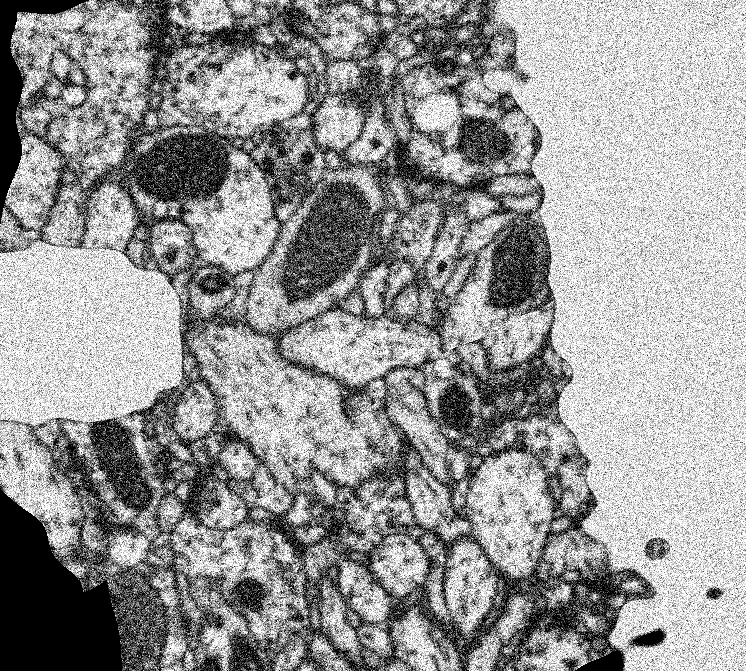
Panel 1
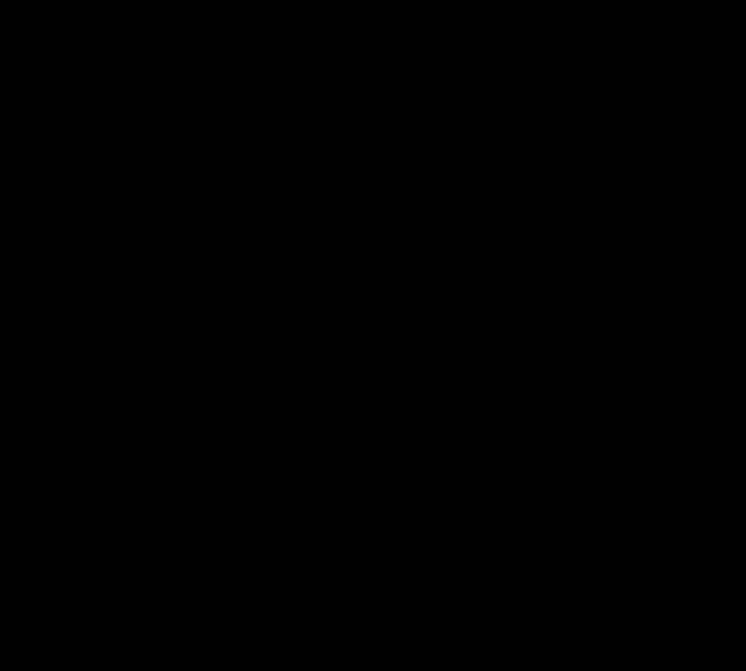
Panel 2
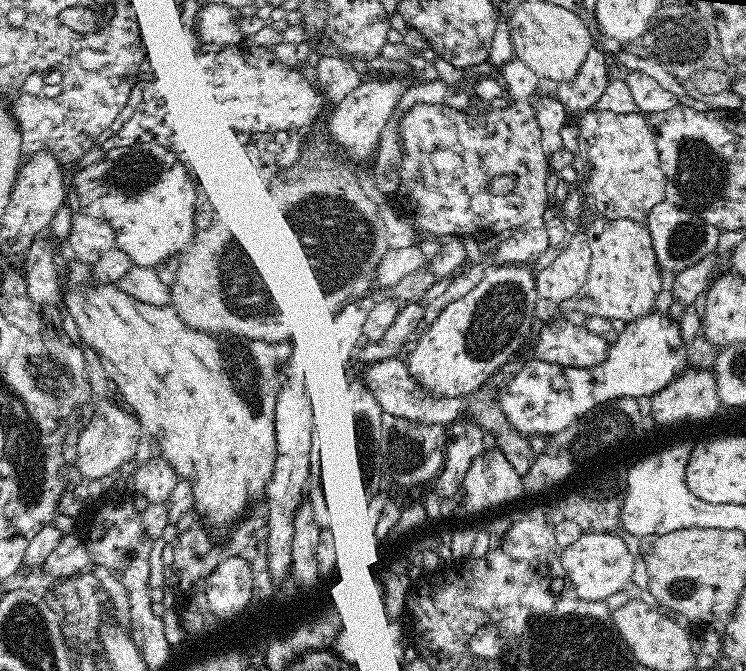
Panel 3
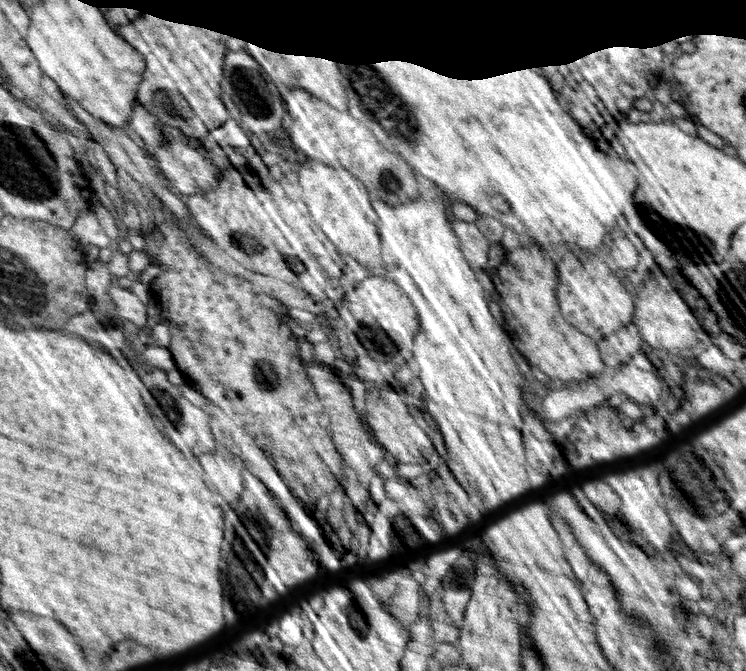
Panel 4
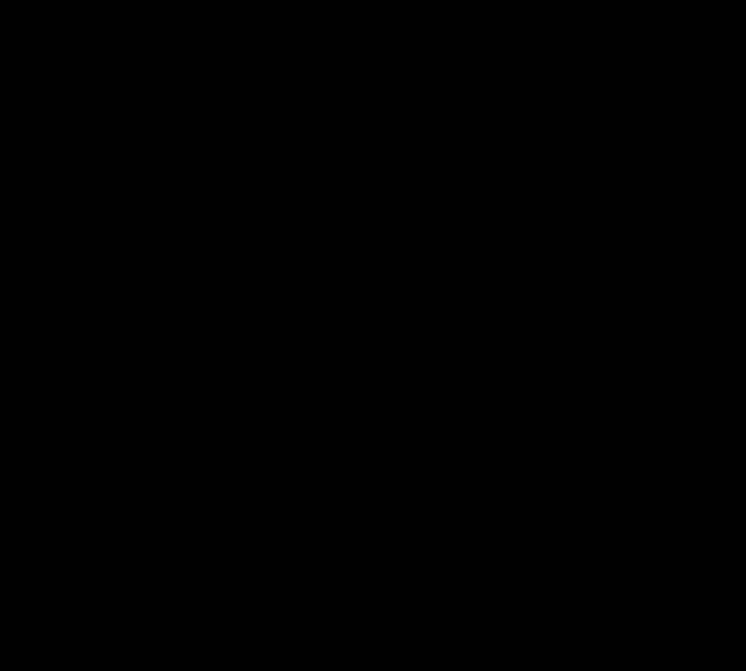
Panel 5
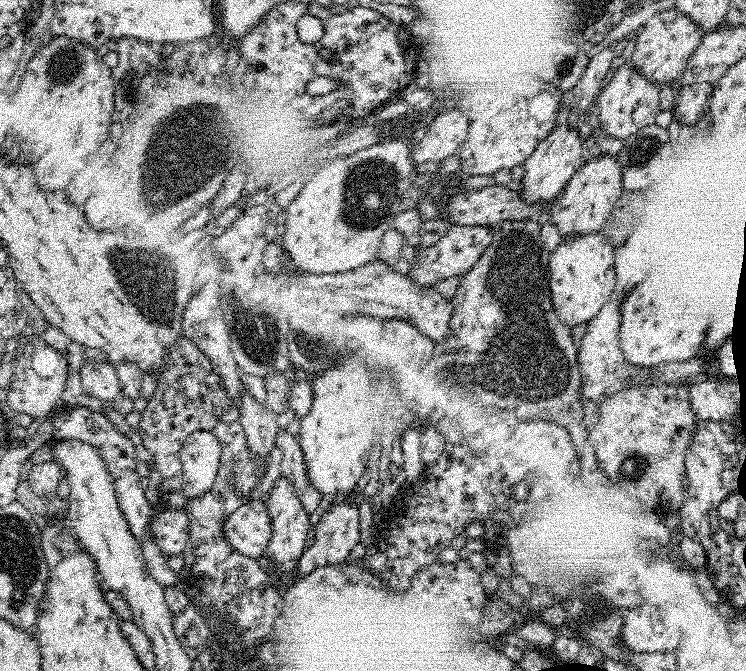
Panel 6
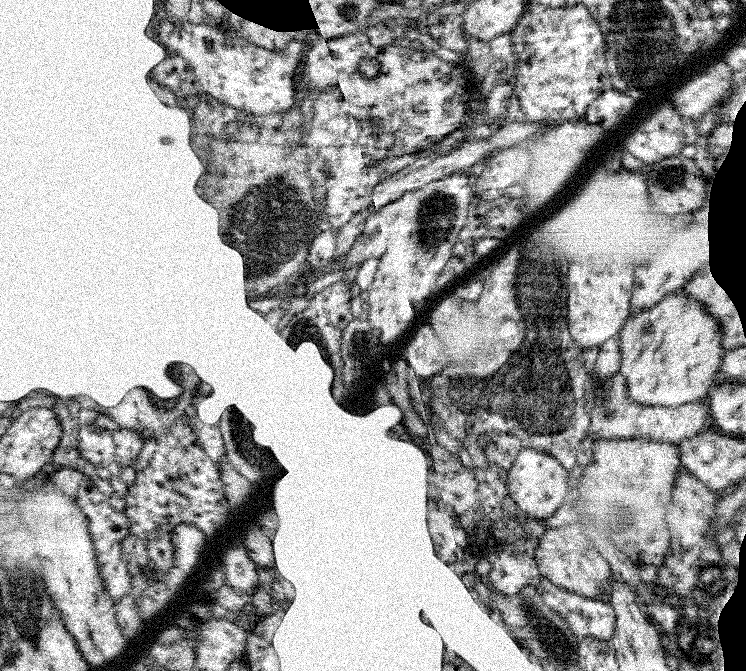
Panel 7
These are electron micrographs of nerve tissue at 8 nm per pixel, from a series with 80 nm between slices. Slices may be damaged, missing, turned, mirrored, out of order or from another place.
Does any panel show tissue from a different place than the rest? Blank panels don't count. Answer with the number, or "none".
4

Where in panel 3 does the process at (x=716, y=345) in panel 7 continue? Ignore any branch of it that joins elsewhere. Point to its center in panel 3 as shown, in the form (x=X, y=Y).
(x=727, y=463)

